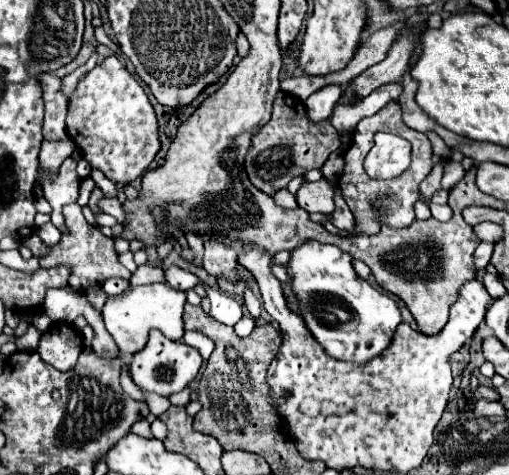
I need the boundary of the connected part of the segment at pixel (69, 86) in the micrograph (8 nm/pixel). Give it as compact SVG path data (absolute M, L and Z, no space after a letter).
M94 51L89 58L89 62L85 62L83 66L79 66L77 70L73 70L71 74L67 74L67 76L63 78L61 92L65 94L65 98L71 98L71 94L75 92L75 88L77 88L77 84L79 84L79 80L81 80L87 72L91 72L91 70L93 70L93 66L96 65L97 53Z

